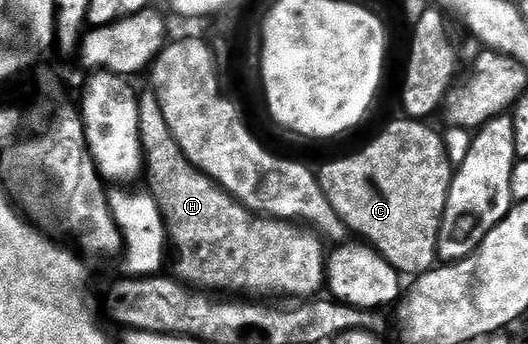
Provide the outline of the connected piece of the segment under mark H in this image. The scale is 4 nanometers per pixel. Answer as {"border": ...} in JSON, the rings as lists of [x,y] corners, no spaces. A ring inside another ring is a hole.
{"border":[[[146,91],[146,94],[143,92],[141,96],[139,96],[138,110],[140,111],[140,143],[142,144],[142,156],[144,158],[144,177],[145,177],[145,180],[147,179],[150,180],[150,186],[148,186],[148,192],[150,196],[154,198],[155,203],[158,204],[158,210],[160,210],[160,212],[162,213],[162,219],[166,226],[166,239],[168,242],[168,249],[171,254],[174,252],[174,270],[172,270],[172,273],[173,273],[173,276],[177,278],[177,280],[181,281],[182,284],[187,287],[197,287],[199,290],[202,290],[202,291],[214,291],[210,289],[227,289],[227,291],[230,292],[227,294],[230,294],[230,295],[248,295],[244,293],[251,293],[251,295],[254,296],[251,298],[254,298],[254,299],[274,299],[270,297],[298,297],[294,299],[310,299],[310,298],[313,298],[315,295],[321,294],[318,292],[320,291],[323,292],[323,289],[326,283],[326,259],[328,256],[328,249],[327,249],[327,246],[325,247],[322,246],[323,238],[319,236],[319,234],[315,232],[313,228],[303,227],[301,224],[295,223],[293,220],[290,220],[290,219],[279,219],[277,217],[267,217],[260,213],[253,213],[251,209],[249,209],[248,207],[244,207],[240,202],[238,202],[237,199],[233,197],[233,195],[231,195],[230,193],[227,193],[225,189],[220,188],[220,186],[217,185],[214,182],[214,180],[212,180],[211,177],[201,173],[201,171],[199,171],[194,166],[194,164],[192,164],[192,162],[190,162],[189,159],[185,155],[183,155],[183,153],[180,151],[180,147],[176,143],[176,139],[172,135],[172,131],[168,127],[168,123],[166,122],[166,120],[164,119],[164,111],[160,111],[160,103],[156,99],[156,95],[154,94],[153,91]]]}

